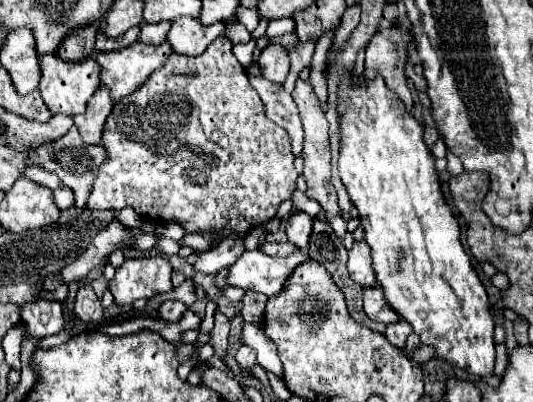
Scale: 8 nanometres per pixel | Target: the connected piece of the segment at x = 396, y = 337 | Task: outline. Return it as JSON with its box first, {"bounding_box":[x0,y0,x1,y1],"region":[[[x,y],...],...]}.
{"bounding_box":[385,321,413,349],"region":[[[397,321],[397,323],[393,323],[393,325],[387,325],[385,339],[387,339],[393,347],[403,349],[403,347],[405,347],[405,339],[407,339],[407,335],[409,335],[411,331],[413,331],[413,329],[409,327],[409,323]]]}

